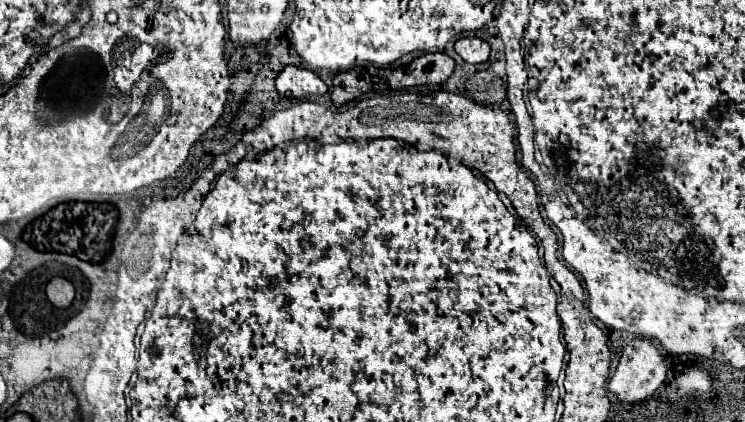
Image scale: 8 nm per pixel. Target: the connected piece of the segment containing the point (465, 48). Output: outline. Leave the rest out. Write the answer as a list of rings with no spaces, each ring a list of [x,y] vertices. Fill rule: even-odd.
[[[466,37],[466,39],[458,39],[456,41],[456,53],[472,65],[484,63],[490,57],[490,45],[478,37]]]

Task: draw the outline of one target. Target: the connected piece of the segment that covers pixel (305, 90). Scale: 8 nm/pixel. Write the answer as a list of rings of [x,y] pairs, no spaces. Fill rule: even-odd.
[[[288,65],[276,77],[276,91],[282,97],[310,97],[310,95],[324,95],[328,91],[326,83],[312,71],[296,65]]]

